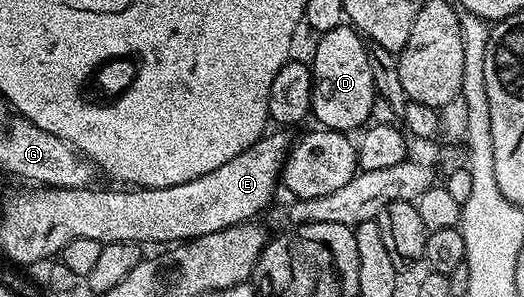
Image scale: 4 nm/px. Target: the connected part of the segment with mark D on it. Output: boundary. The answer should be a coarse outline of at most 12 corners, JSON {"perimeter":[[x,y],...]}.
{"perimeter":[[341,23],[313,52],[312,119],[352,133],[379,96],[360,32]]}

